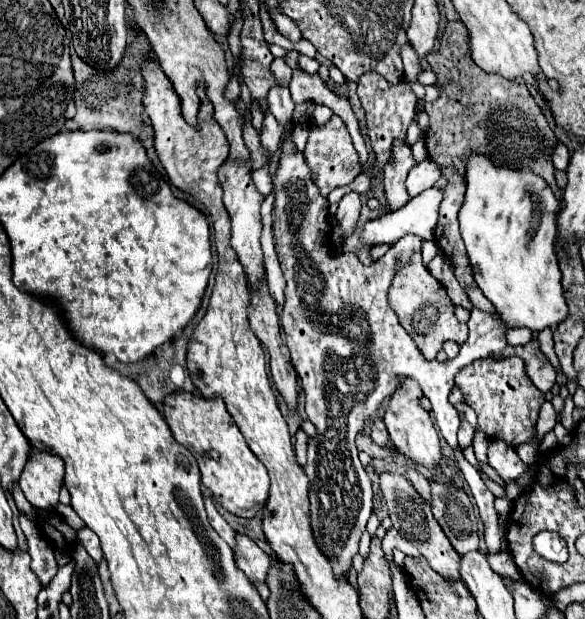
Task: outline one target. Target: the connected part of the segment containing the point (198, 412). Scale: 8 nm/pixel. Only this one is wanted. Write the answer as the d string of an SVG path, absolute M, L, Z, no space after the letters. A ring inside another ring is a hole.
M176 391L164 401L164 419L174 435L174 439L184 445L202 467L202 485L212 491L212 497L228 513L236 517L250 519L254 517L264 503L268 501L268 473L258 457L248 449L242 433L228 415L224 401L218 397L204 399L186 391ZM216 451L218 459L212 459L208 453Z

